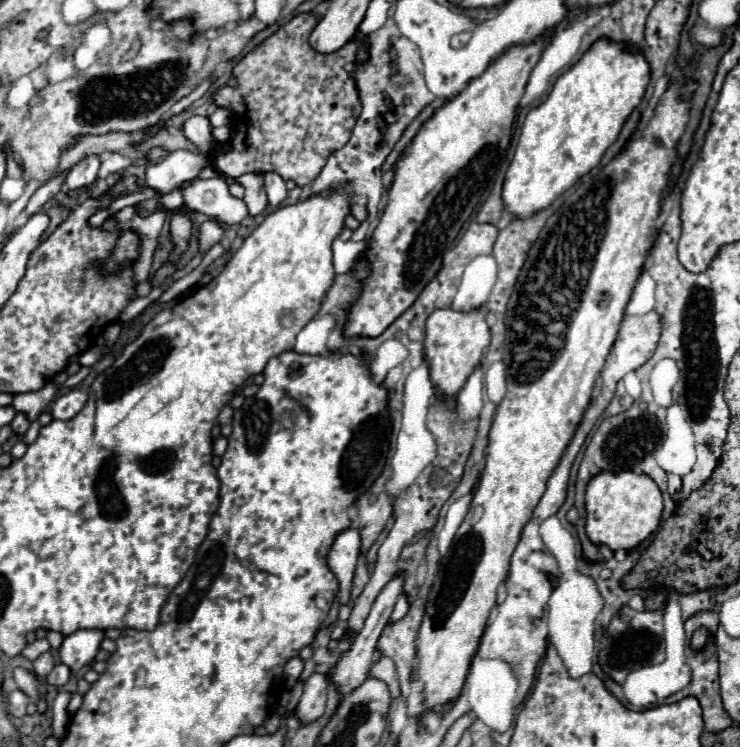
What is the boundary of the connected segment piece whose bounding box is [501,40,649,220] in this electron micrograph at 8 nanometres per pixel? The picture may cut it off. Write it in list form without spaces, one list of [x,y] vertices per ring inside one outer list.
[[[597,40],[575,66],[557,78],[551,94],[527,114],[501,190],[505,212],[509,212],[511,218],[525,220],[551,206],[557,196],[593,170],[601,162],[605,150],[617,140],[625,118],[639,106],[647,82],[649,64],[639,50],[629,52],[629,48],[621,48],[621,44],[605,44],[605,40]]]

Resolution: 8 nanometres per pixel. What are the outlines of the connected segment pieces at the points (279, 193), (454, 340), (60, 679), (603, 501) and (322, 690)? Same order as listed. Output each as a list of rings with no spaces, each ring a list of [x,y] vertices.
[[[265,172],[263,178],[265,178],[265,190],[267,190],[269,204],[271,206],[279,206],[285,200],[285,196],[287,196],[285,180],[281,176],[277,176],[275,172]]]
[[[451,308],[437,310],[427,318],[425,332],[425,362],[429,366],[429,378],[441,396],[457,396],[467,378],[481,364],[483,352],[489,346],[489,326],[485,312],[453,312]]]
[[[57,664],[53,672],[47,676],[47,682],[53,686],[63,686],[69,680],[69,676],[71,676],[71,670],[65,664]]]
[[[631,470],[613,474],[601,472],[595,476],[585,492],[585,506],[587,506],[587,536],[595,546],[607,546],[613,552],[625,550],[631,552],[639,544],[643,544],[653,532],[657,532],[663,512],[663,498],[657,484],[645,476],[635,474]]]
[[[313,674],[305,682],[303,696],[297,704],[295,716],[307,724],[317,720],[325,712],[325,700],[327,700],[327,676],[325,674]]]

